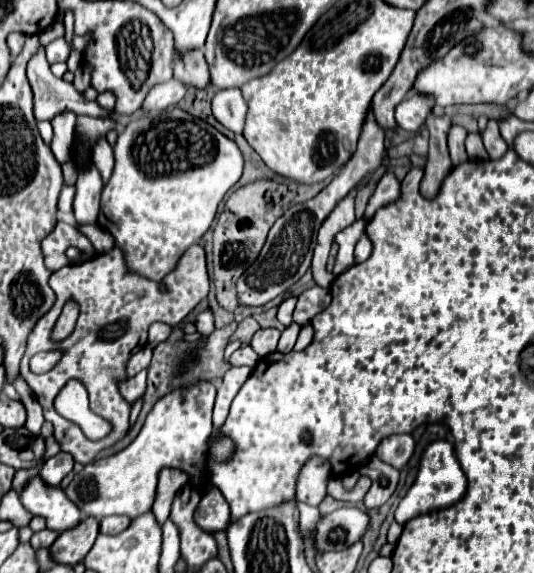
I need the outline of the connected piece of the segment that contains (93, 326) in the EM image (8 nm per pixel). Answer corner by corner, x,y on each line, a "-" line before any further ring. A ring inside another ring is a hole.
200,244
190,246
180,256
176,268
164,276
164,284
166,284
166,292
160,290
158,282
152,282
140,274
130,272
126,266
124,252
118,246
112,248
110,252
96,254
90,260
68,264
50,276
50,286
56,292
56,302
52,310
44,314
38,320
36,328
32,330
28,338
28,350
20,364
20,374
36,394
36,400
40,400
40,406
44,408
44,418
54,424
54,438
60,442
62,450
72,454
74,460
80,464
90,464
98,456
98,452
114,446
126,436
130,428
130,404
122,398
118,384
128,380
126,360
130,360
134,350
140,350
146,344
150,324
164,322
168,326
178,326
208,296
210,276
206,268
204,248
-
70,300
80,306
76,330
64,342
52,344
50,342
52,326
58,320
64,304
-
46,350
62,352
62,358
58,360
58,364
46,374
30,372
30,366
28,366
30,358
-
70,378
78,378
84,382
90,394
90,410
112,422
114,430
104,440
98,440
98,442
88,440
74,422
58,416
58,412
52,412
54,396

